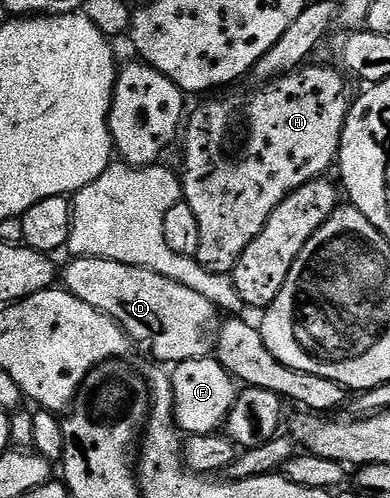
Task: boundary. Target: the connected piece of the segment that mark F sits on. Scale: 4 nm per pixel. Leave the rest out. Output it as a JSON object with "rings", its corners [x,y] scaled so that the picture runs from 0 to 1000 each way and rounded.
{"rings":[[[523,711],[500,723],[449,731],[436,759],[446,793],[446,847],[467,871],[500,876],[559,867],[579,849],[605,793],[605,765],[556,719]]]}

